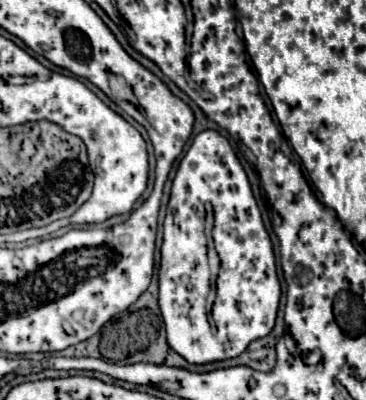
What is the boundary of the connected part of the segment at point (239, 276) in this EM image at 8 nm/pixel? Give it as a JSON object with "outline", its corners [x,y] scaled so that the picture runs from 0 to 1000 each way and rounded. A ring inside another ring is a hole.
{"outline":[[[552,328],[530,343],[514,383],[492,403],[448,548],[437,778],[454,808],[459,863],[514,908],[568,908],[650,893],[683,853],[727,843],[743,828],[760,758],[765,703],[754,683],[754,648],[678,443],[623,348],[596,328]],[[563,508],[574,508],[585,528],[579,593],[607,658],[601,693],[590,698],[590,753],[579,768],[590,828],[579,833],[560,765],[577,723],[566,595],[557,583]],[[596,838],[612,843],[612,858],[590,853]]]}

